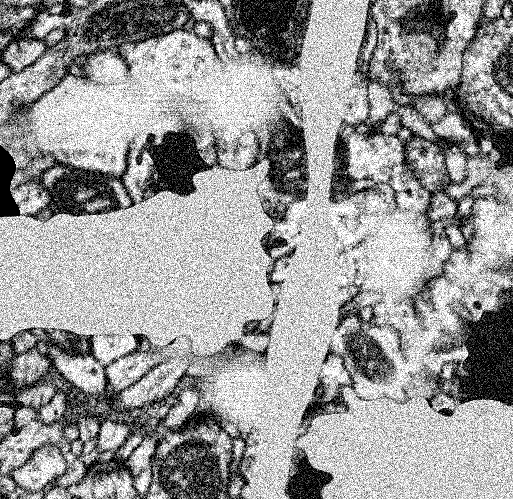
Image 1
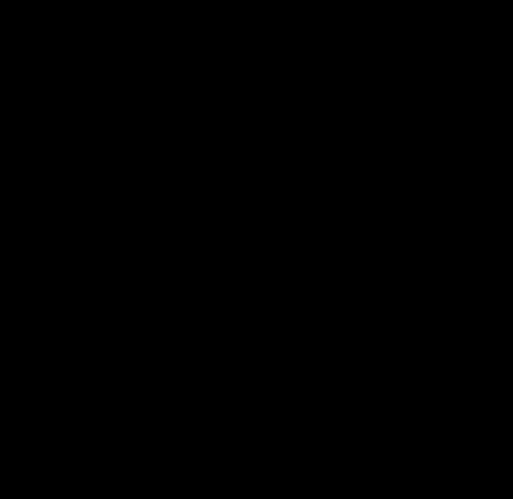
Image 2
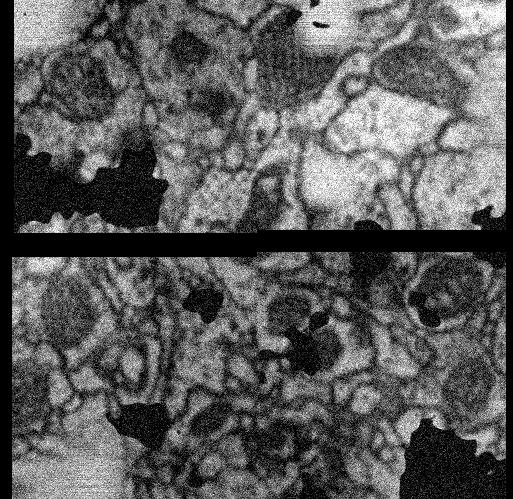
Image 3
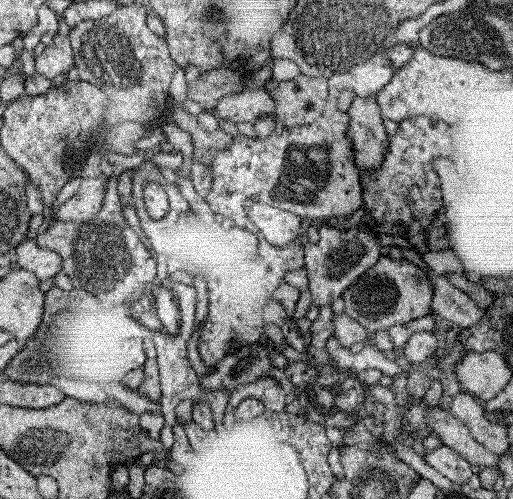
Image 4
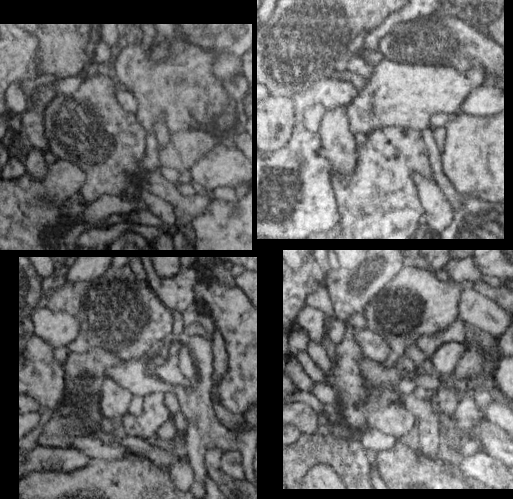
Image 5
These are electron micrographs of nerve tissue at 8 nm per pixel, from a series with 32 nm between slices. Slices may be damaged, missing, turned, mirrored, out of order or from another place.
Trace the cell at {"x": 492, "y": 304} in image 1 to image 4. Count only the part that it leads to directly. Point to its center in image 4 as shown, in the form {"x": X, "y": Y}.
{"x": 107, "y": 259}

